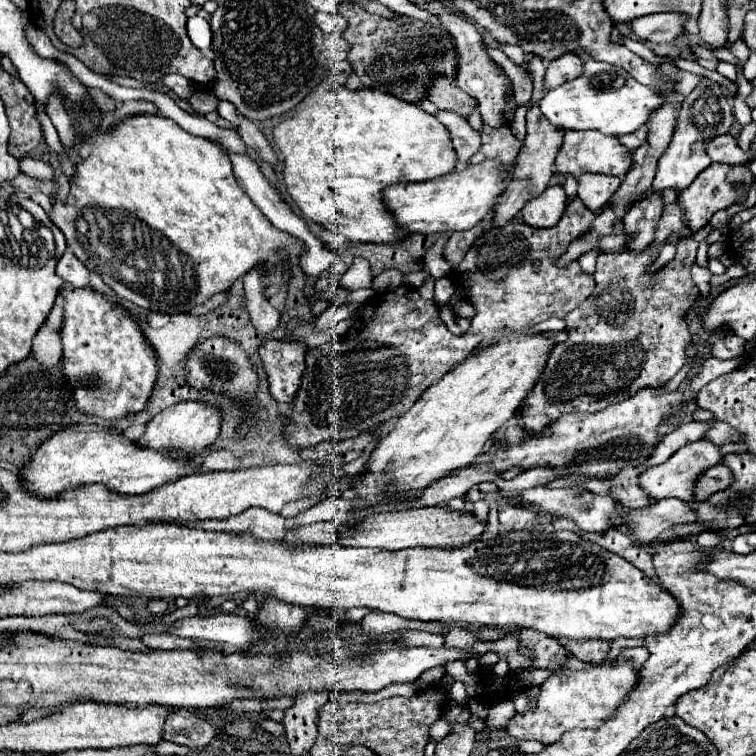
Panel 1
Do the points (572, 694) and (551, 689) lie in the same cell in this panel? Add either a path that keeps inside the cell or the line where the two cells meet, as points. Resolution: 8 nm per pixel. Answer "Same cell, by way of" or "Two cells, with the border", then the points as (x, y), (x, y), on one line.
Same cell, by way of (562, 694)

